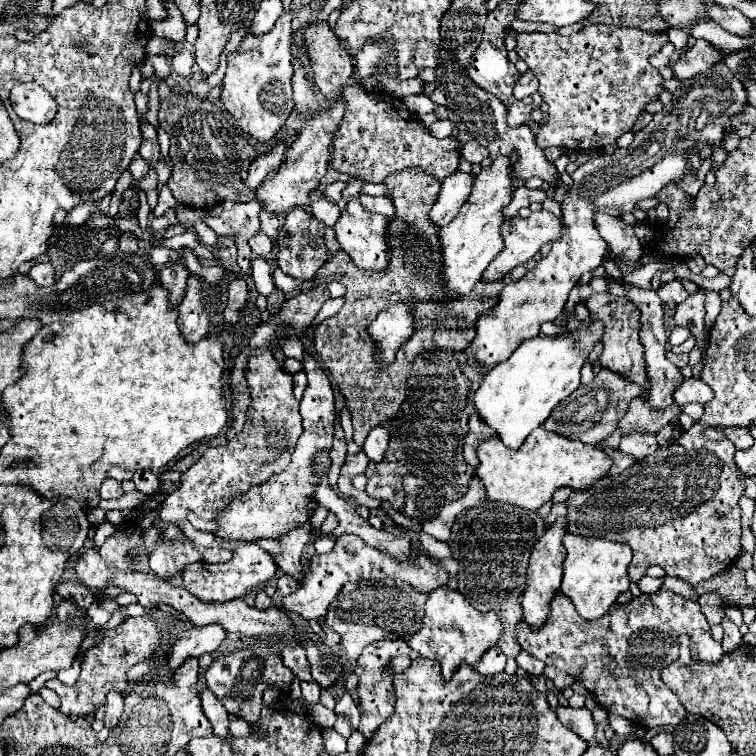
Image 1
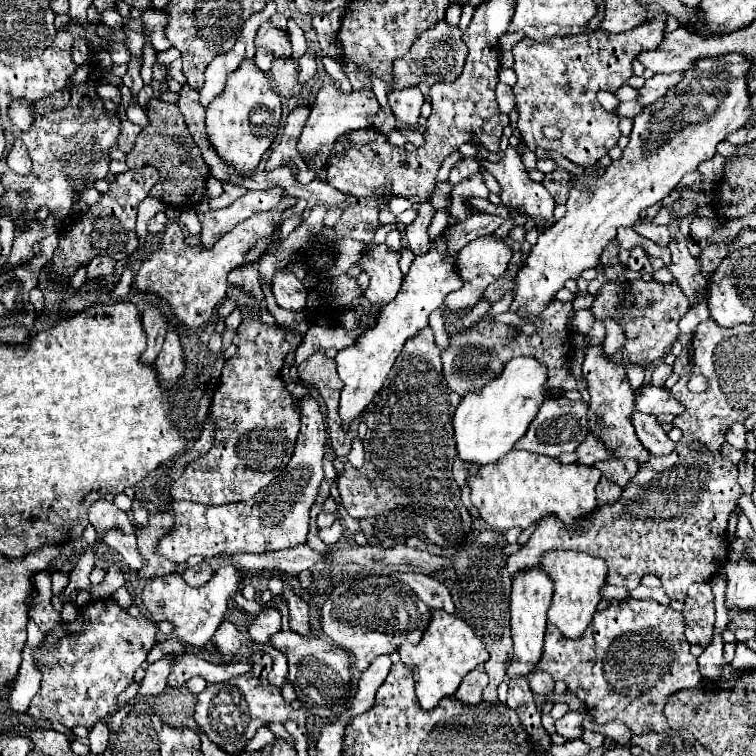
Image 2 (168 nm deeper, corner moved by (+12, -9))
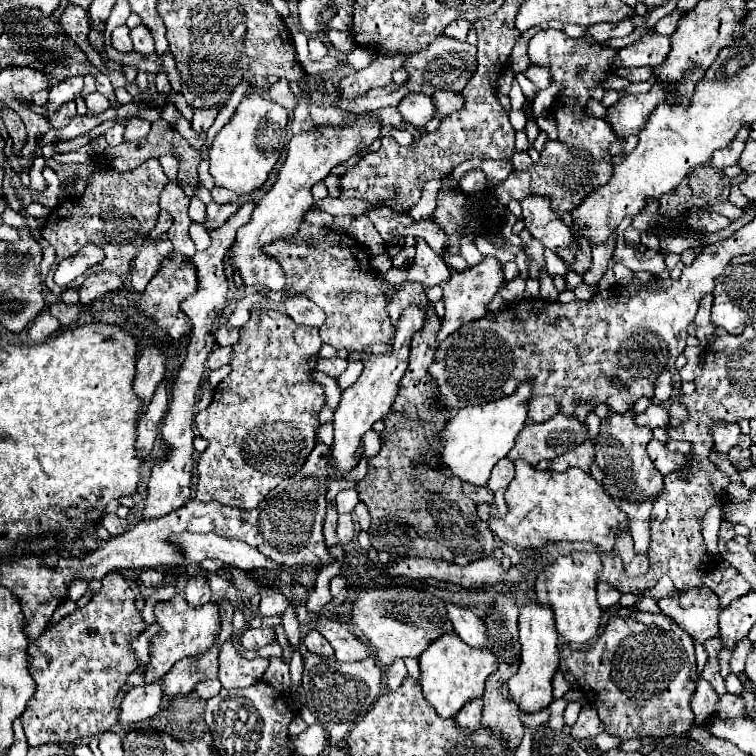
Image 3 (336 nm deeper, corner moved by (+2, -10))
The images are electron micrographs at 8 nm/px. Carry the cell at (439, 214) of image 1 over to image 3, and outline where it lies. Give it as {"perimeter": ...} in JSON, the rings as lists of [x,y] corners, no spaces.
{"perimeter":[[[416,242],[416,258],[414,266],[408,272],[400,272],[398,280],[418,282],[422,286],[436,286],[450,280],[450,270],[444,264],[444,258],[438,256],[426,242]]]}

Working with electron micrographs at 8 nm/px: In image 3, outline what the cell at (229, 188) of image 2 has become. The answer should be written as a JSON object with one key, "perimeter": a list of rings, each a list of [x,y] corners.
{"perimeter":[[[210,202],[206,206],[206,222],[202,222],[202,226],[206,228],[206,232],[212,232],[212,228],[218,228],[220,224],[224,224],[234,212],[238,210],[238,204],[214,204]]]}

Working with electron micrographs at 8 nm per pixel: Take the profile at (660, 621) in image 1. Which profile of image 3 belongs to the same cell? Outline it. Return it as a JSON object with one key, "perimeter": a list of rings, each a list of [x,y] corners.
{"perimeter":[[[634,610],[628,618],[610,616],[602,636],[590,650],[570,650],[564,646],[560,666],[562,670],[570,670],[576,676],[576,682],[588,702],[598,708],[600,720],[604,722],[608,734],[614,734],[622,740],[644,736],[660,738],[688,732],[694,724],[694,714],[690,710],[690,698],[698,682],[694,640],[666,614]]]}

